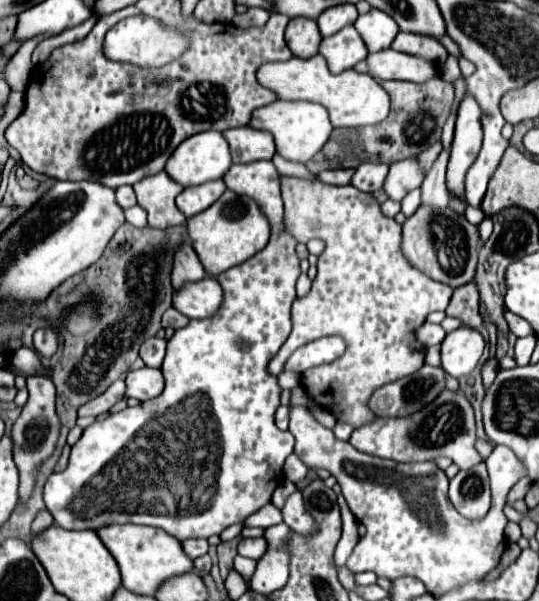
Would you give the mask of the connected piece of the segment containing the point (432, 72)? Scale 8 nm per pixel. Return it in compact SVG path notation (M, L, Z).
M384 49L368 55L368 65L370 65L370 75L378 79L424 83L438 75L438 67L432 61L418 55L398 53L394 49Z

